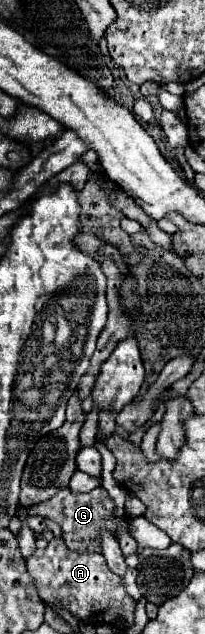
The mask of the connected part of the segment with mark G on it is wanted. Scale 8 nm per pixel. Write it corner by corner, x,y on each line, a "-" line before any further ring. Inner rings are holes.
98,486
98,488
94,488
92,492
86,492
86,494
72,494
70,490
64,488
54,498
28,508
28,514
30,516
46,516
46,518
58,522
60,528
62,528
62,538
64,538
66,546
74,548
78,552
88,552
88,550
100,552
100,530
110,528
112,532
116,532
114,502
102,486

